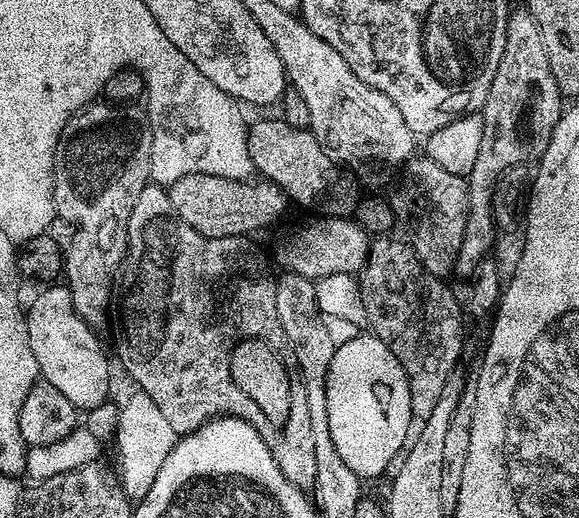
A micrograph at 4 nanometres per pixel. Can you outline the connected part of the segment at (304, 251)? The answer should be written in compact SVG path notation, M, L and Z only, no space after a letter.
M343 216L312 218L309 224L302 225L289 240L277 246L276 256L281 269L318 281L332 274L359 273L368 257L369 243L369 233L355 219Z

